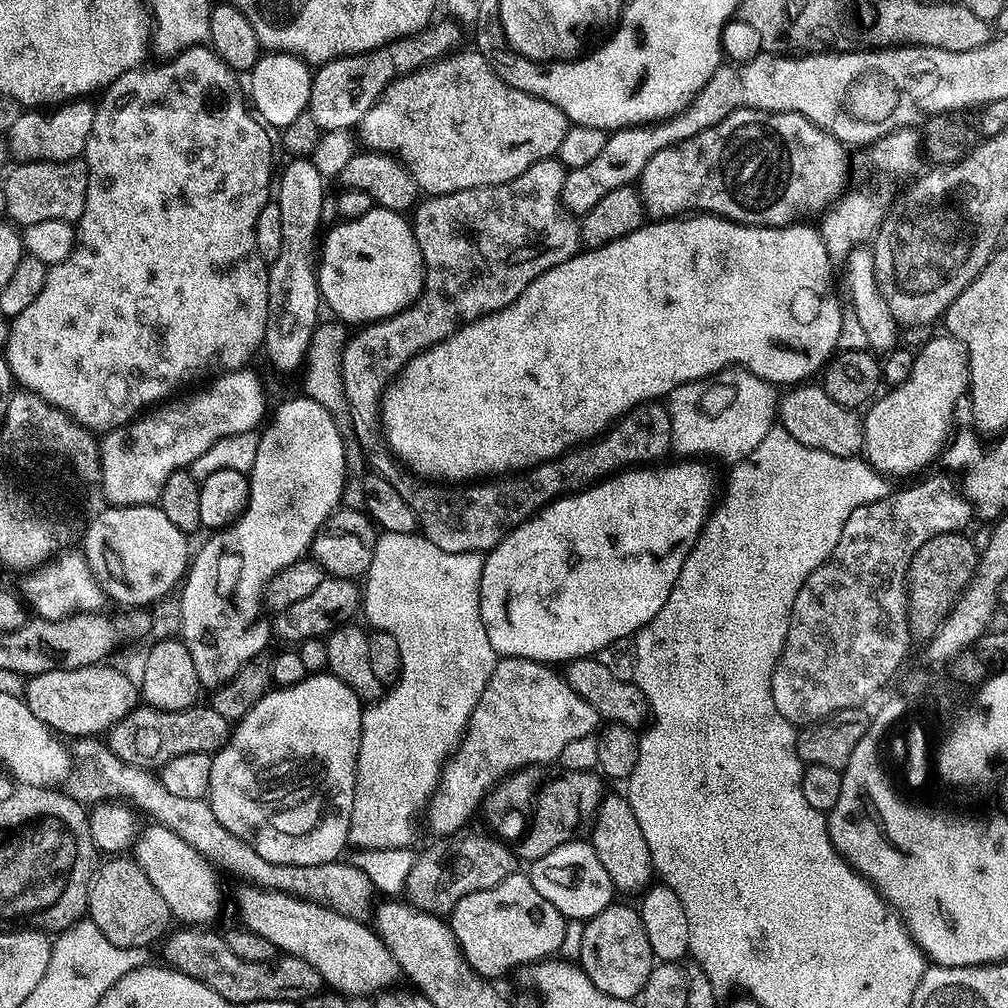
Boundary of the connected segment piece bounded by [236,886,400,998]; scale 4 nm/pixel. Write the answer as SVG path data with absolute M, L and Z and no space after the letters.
M244 886L236 896L240 911L239 923L266 942L274 942L277 953L302 958L310 962L329 989L343 992L349 998L375 997L376 993L397 983L400 972L394 954L386 950L375 929L364 920L338 914L333 908L323 908L309 900L299 900L285 892L271 892L257 886Z

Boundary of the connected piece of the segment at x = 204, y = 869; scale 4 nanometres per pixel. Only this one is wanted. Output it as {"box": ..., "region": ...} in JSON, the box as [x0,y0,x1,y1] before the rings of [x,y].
{"box":[135,823,220,926],"region":[[[157,823],[151,827],[152,830],[137,841],[135,861],[165,898],[171,915],[177,921],[180,919],[180,922],[188,926],[211,925],[208,923],[220,912],[220,890],[210,872],[211,865],[169,828]]]}

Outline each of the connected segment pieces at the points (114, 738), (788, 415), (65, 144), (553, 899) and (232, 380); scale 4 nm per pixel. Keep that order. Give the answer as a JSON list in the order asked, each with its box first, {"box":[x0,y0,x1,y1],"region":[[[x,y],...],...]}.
[{"box":[106,706,230,770],"region":[[[147,706],[133,708],[126,718],[122,718],[116,725],[108,729],[106,743],[108,749],[122,762],[134,768],[145,768],[147,770],[163,770],[171,760],[182,758],[188,754],[207,756],[215,754],[228,743],[230,735],[229,721],[224,720],[220,714],[210,706],[193,706],[186,710],[171,712],[170,710],[158,710]]]},{"box":[778,386,864,457],"region":[[[796,386],[779,397],[778,400],[778,424],[785,432],[790,434],[790,438],[794,438],[807,448],[814,450],[822,450],[826,454],[834,454],[835,456],[855,457],[857,453],[864,447],[864,428],[859,415],[851,408],[843,408],[838,406],[838,402],[834,402],[834,398],[830,398],[823,390],[823,387],[804,388],[808,386]]]},{"box":[6,98,96,163],"region":[[[84,98],[57,105],[44,114],[41,109],[24,110],[18,122],[7,132],[6,139],[11,151],[16,152],[21,161],[32,163],[34,161],[70,161],[79,159],[83,153],[86,142],[93,132],[93,122],[96,118],[95,105]]]},{"box":[530,838,614,922],"region":[[[573,838],[568,843],[550,850],[542,858],[531,861],[530,879],[534,890],[550,902],[560,911],[560,915],[569,921],[586,922],[602,910],[606,910],[608,905],[613,903],[614,889],[610,882],[610,874],[606,874],[606,866],[598,862],[598,854],[592,849],[591,843],[580,841],[580,838]]]},{"box":[100,370,264,505],"region":[[[252,370],[217,375],[204,387],[196,390],[201,392],[196,392],[185,400],[173,399],[141,415],[131,424],[109,431],[103,437],[100,452],[103,468],[102,491],[112,499],[109,501],[113,505],[155,505],[166,480],[175,471],[187,469],[220,439],[261,427],[264,390]]]}]

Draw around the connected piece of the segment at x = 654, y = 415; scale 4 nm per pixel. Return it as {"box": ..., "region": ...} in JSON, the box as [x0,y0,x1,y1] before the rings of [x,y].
{"box":[340,158,672,554],"region":[[[553,158],[551,160],[539,160],[534,166],[530,166],[530,170],[526,170],[518,178],[514,178],[505,184],[495,184],[494,186],[486,186],[485,188],[471,188],[470,190],[458,190],[451,192],[445,196],[428,196],[421,199],[415,205],[414,211],[410,216],[410,223],[412,226],[412,233],[418,242],[418,250],[422,252],[424,259],[424,291],[421,292],[419,300],[412,305],[411,308],[404,308],[398,314],[389,316],[387,320],[373,320],[372,323],[363,325],[352,337],[347,337],[344,351],[340,353],[340,369],[342,370],[342,382],[346,390],[346,398],[348,399],[348,406],[350,409],[350,424],[356,427],[356,436],[360,439],[362,447],[368,451],[368,464],[374,471],[380,472],[379,474],[383,479],[388,480],[394,486],[394,490],[398,490],[398,494],[402,494],[402,498],[406,498],[406,506],[410,506],[410,510],[414,510],[416,515],[416,522],[419,531],[422,533],[423,539],[429,540],[434,546],[438,546],[438,550],[446,550],[450,554],[466,554],[467,552],[478,552],[487,554],[501,544],[506,537],[511,534],[518,526],[522,526],[522,522],[526,522],[531,516],[536,515],[541,508],[545,508],[554,500],[559,500],[560,497],[569,495],[574,492],[582,492],[586,488],[591,488],[594,484],[599,484],[601,480],[607,480],[609,476],[615,476],[617,472],[623,472],[633,466],[648,466],[653,462],[660,462],[665,459],[664,455],[669,455],[672,447],[672,431],[670,430],[670,414],[667,407],[660,402],[649,402],[640,404],[636,408],[631,408],[626,415],[620,417],[607,432],[596,437],[591,442],[585,442],[570,452],[564,453],[562,456],[557,456],[555,460],[548,460],[545,464],[539,464],[536,468],[529,468],[523,472],[505,475],[503,478],[488,478],[483,482],[468,482],[463,486],[449,486],[444,482],[418,482],[417,477],[411,471],[398,469],[397,461],[394,459],[393,453],[387,447],[376,448],[380,442],[381,437],[376,437],[376,430],[378,434],[378,401],[389,391],[390,385],[400,376],[402,369],[405,367],[406,362],[413,361],[421,354],[428,352],[429,349],[448,340],[453,333],[459,329],[463,329],[467,325],[471,325],[476,321],[480,321],[484,317],[492,316],[495,312],[501,312],[503,308],[509,308],[518,297],[526,290],[526,286],[530,286],[537,276],[546,274],[546,270],[550,270],[554,266],[558,266],[562,262],[566,262],[575,256],[578,249],[581,247],[580,243],[580,225],[577,217],[573,216],[562,203],[562,186],[564,185],[564,177],[566,169],[559,160]]]}

